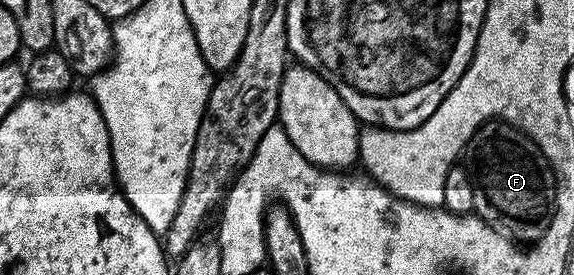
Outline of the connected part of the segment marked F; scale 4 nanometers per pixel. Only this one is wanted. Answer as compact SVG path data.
M504 120L484 122L465 145L463 165L469 173L471 192L475 192L477 217L491 224L501 234L507 234L510 238L520 240L525 244L532 244L545 235L549 221L553 219L557 179L553 176L548 157L523 131Z

